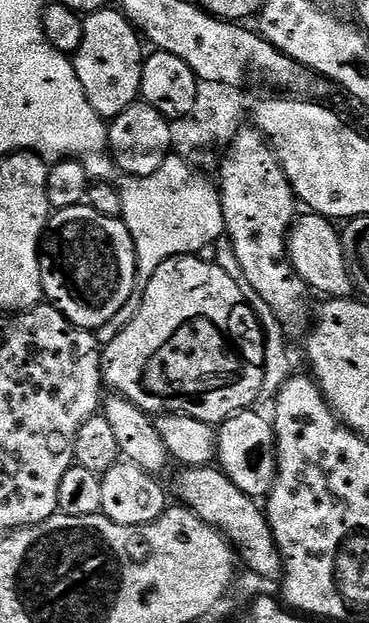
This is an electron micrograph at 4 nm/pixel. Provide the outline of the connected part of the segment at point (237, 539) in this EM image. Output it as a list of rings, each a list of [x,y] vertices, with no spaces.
[[[203,465],[202,467],[184,467],[176,477],[176,493],[179,504],[187,505],[210,527],[219,529],[232,542],[239,560],[248,564],[252,573],[272,581],[283,574],[282,559],[270,531],[268,514],[258,506],[257,498],[244,494],[230,481],[219,467]]]

